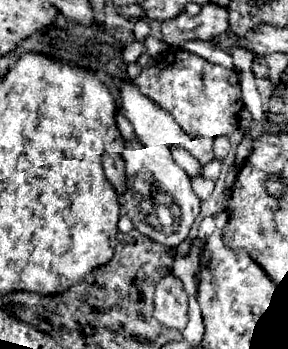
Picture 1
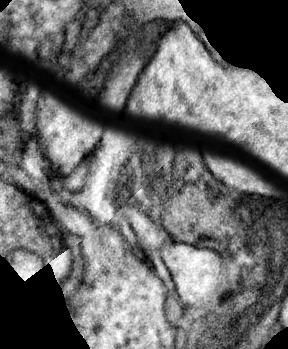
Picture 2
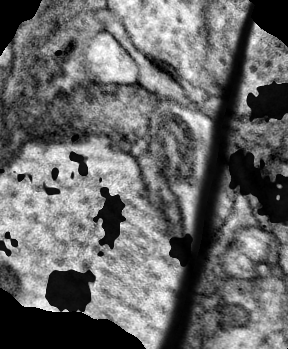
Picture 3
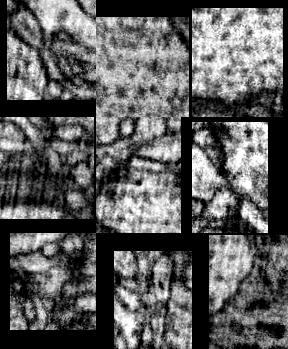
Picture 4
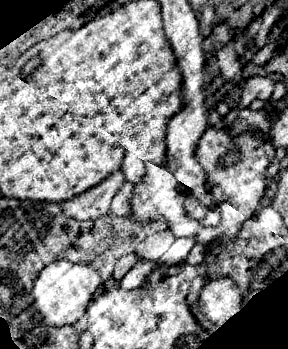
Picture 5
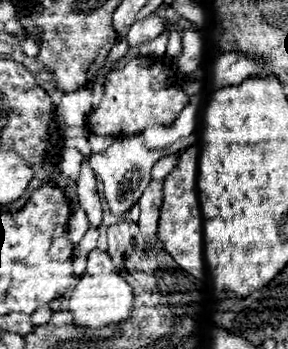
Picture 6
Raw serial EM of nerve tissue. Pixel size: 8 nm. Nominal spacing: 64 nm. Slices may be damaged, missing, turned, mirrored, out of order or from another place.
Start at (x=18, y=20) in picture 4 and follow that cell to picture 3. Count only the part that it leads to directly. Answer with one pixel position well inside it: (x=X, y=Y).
(x=155, y=187)

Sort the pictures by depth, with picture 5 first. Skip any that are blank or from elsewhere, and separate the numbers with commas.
5, 6, 2, 3, 1, 4

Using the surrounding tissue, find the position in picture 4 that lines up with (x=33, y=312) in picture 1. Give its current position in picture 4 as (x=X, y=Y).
(x=268, y=104)

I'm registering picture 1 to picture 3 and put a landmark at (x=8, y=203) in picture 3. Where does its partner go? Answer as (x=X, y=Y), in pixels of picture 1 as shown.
(x=1, y=256)

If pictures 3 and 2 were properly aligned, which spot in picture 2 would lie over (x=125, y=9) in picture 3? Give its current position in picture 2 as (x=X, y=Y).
(x=158, y=323)

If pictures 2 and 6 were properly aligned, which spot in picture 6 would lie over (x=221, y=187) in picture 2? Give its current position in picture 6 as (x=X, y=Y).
(x=158, y=246)

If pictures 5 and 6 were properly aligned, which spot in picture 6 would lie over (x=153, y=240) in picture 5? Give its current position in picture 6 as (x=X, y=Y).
(x=95, y=196)

